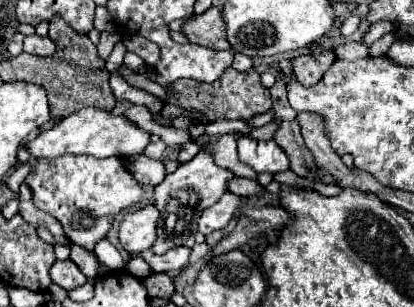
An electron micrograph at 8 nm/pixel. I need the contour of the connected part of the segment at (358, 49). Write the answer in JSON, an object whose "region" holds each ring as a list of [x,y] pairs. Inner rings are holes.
{"region":[[[348,41],[344,45],[338,45],[334,49],[334,55],[338,59],[350,59],[350,61],[364,59],[364,57],[368,57],[368,47],[362,41]]]}

